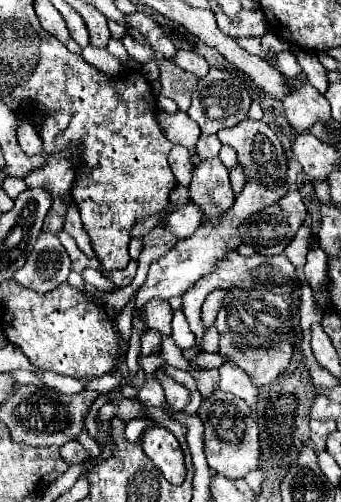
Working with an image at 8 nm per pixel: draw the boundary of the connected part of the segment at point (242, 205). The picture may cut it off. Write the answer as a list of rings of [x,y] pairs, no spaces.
[[[253,181],[253,187],[243,189],[241,195],[235,197],[235,203],[231,209],[227,209],[223,215],[203,221],[195,235],[191,235],[191,239],[181,239],[177,243],[177,247],[173,247],[167,255],[163,255],[159,261],[155,261],[149,269],[149,275],[143,283],[143,287],[137,291],[137,309],[135,309],[135,317],[133,323],[135,327],[139,327],[141,319],[139,319],[139,309],[153,297],[159,299],[171,299],[171,297],[179,297],[183,295],[183,291],[189,291],[203,275],[209,275],[215,269],[215,263],[219,259],[225,259],[227,253],[237,251],[239,245],[243,245],[243,237],[239,235],[239,227],[257,211],[269,207],[271,203],[277,203],[277,199],[281,199],[287,193],[287,185],[279,187],[277,191],[273,189],[265,189],[259,183]]]

